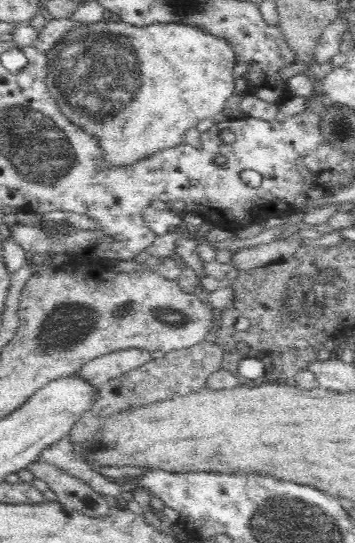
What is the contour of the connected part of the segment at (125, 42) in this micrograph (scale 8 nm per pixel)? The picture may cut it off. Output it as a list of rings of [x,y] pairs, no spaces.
[[[103,18],[99,22],[79,22],[75,23],[72,29],[65,32],[63,38],[53,46],[53,52],[47,57],[47,66],[45,66],[45,78],[43,84],[53,101],[53,104],[60,110],[67,122],[73,124],[73,127],[83,131],[93,139],[99,148],[100,155],[96,167],[99,171],[112,171],[113,168],[131,168],[139,164],[142,160],[151,159],[151,156],[161,154],[163,151],[169,151],[176,147],[186,144],[185,134],[205,118],[217,119],[221,117],[223,107],[228,98],[233,96],[235,88],[235,78],[232,76],[232,70],[236,66],[233,50],[225,42],[205,35],[197,29],[183,27],[179,24],[153,24],[150,26],[139,27],[129,22]]]

